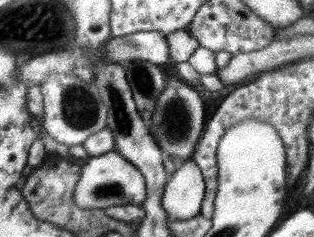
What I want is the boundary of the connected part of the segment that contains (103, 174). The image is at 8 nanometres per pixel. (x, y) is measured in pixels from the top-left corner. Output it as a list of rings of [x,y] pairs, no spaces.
[[[117,151],[107,152],[97,157],[89,157],[81,162],[81,177],[75,187],[74,201],[83,210],[105,210],[110,206],[145,204],[145,181],[137,168]]]

